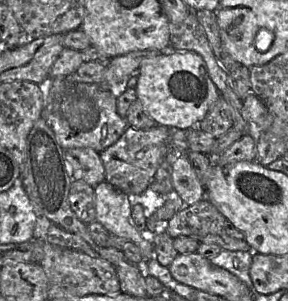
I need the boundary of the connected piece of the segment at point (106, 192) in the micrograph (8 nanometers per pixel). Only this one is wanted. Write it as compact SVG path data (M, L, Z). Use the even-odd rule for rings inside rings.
M104 181L94 187L96 221L113 235L127 238L141 250L144 261L154 257L154 245L146 230L140 232L131 218L132 204L129 194Z

